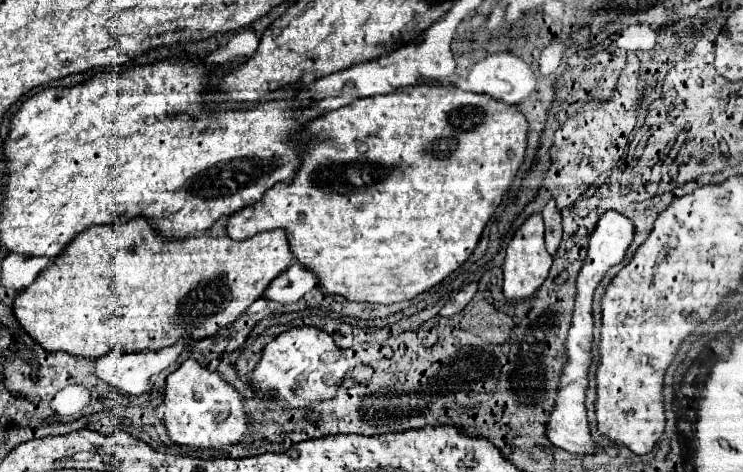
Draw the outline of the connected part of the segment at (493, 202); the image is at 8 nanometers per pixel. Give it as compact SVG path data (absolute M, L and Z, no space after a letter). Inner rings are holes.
M416 83L412 89L356 99L346 107L328 111L316 117L312 123L308 123L306 135L312 137L312 151L304 155L304 167L300 167L300 175L296 175L292 183L276 183L272 189L264 193L264 199L256 203L256 207L244 207L244 211L236 211L236 215L230 215L228 235L232 239L242 241L242 239L250 239L252 235L258 235L260 231L286 229L290 235L294 257L306 269L318 275L318 285L326 293L342 295L350 301L390 305L390 303L414 299L418 293L428 291L430 287L442 283L452 271L456 271L472 255L472 251L476 249L482 237L486 223L502 203L504 195L508 193L508 187L512 185L514 177L520 171L520 165L524 163L524 155L528 147L528 119L522 115L522 111L516 105L496 101L490 95L462 91L458 87L442 85L442 83L434 83L434 85Z

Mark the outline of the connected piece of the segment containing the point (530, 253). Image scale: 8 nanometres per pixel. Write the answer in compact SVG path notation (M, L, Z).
M530 215L524 221L524 225L514 233L512 241L506 247L506 259L504 259L504 265L502 265L502 271L504 271L504 297L508 301L532 297L540 289L540 285L546 281L550 265L552 265L552 257L548 255L548 251L544 247L542 215Z

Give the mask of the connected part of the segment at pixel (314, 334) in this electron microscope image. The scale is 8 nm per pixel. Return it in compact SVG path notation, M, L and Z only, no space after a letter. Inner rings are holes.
M292 327L284 333L280 333L278 337L274 337L262 351L262 359L260 363L256 365L256 369L250 373L250 383L262 391L262 397L264 393L270 393L274 399L278 401L284 401L286 405L290 407L302 407L302 405L308 405L312 401L324 401L324 399L332 399L336 393L338 393L338 387L342 385L344 381L344 375L346 375L346 363L344 363L344 357L340 353L340 349L336 347L336 343L332 341L332 337L318 329L318 327Z

